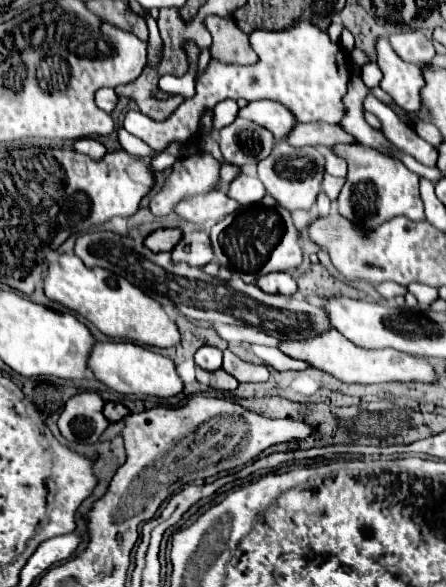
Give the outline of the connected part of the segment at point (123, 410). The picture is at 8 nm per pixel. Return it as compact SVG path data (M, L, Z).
M107 402L103 414L105 414L105 418L107 418L109 422L119 422L119 420L123 420L123 418L129 414L129 410L127 410L127 406L123 406L123 404Z

